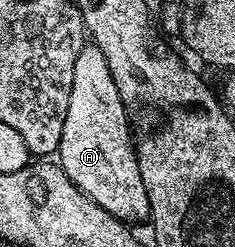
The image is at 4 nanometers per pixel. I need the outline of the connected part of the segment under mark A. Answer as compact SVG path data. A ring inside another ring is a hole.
M85 43L78 54L74 65L73 85L70 89L69 105L66 109L66 122L62 122L62 138L58 149L60 168L78 186L84 195L89 196L94 203L102 206L112 216L121 222L132 220L147 221L150 216L146 186L142 182L140 161L137 149L134 147L134 136L128 129L129 109L124 107L118 94L118 86L114 86L114 74L110 74L110 65L94 43Z

